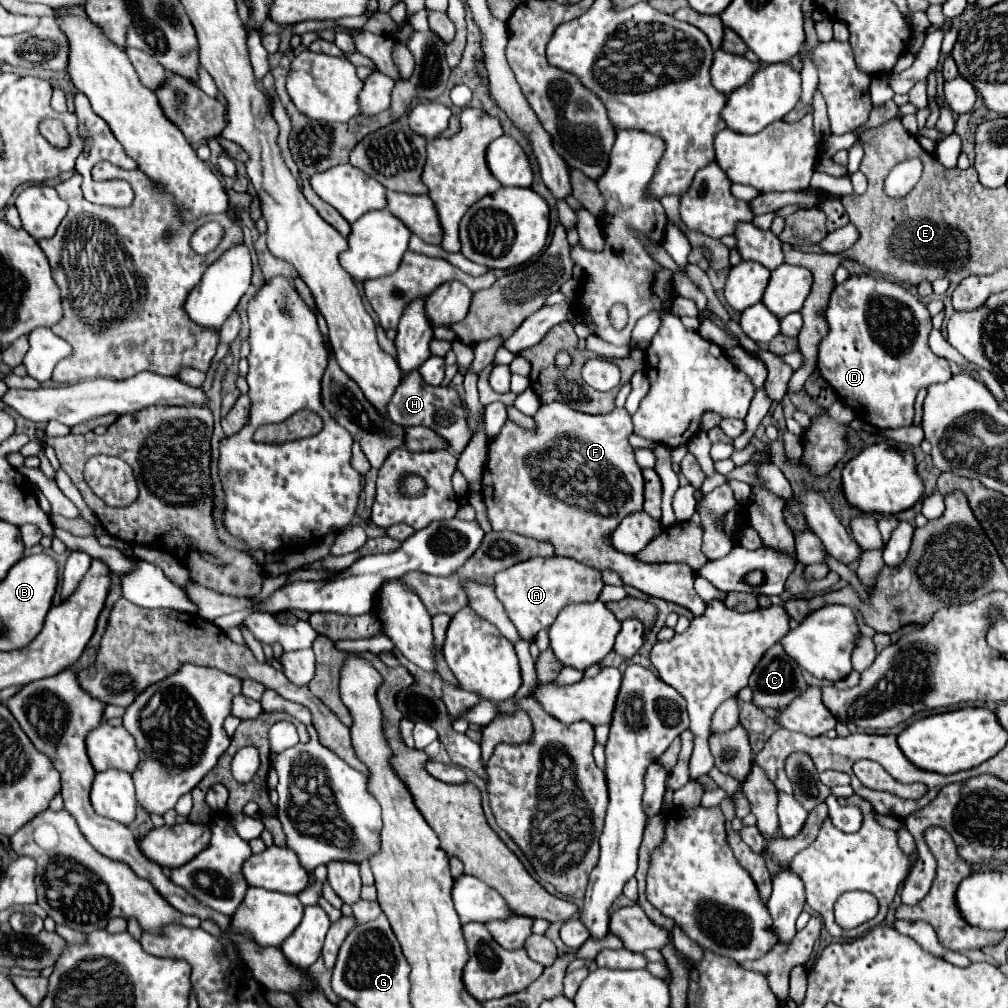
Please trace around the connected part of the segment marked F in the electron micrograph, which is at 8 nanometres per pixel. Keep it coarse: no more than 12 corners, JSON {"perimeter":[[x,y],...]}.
{"perimeter":[[543,404],[489,446],[493,530],[705,612],[685,564],[605,538],[643,510],[625,408]]}

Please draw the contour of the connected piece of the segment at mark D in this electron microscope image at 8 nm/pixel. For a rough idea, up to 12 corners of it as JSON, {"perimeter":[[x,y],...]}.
{"perimeter":[[851,274],[827,308],[819,372],[855,416],[913,424],[951,378],[931,314],[901,284]]}

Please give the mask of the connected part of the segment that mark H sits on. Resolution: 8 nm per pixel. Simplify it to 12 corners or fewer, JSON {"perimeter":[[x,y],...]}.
{"perimeter":[[403,376],[387,404],[401,426],[427,426],[459,456],[467,412],[449,386]]}

